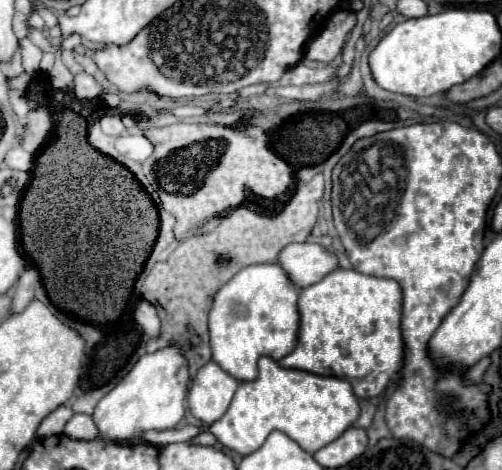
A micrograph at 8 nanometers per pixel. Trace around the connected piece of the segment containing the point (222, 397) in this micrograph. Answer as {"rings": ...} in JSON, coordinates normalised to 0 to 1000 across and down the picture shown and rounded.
{"rings":[[[412,770],[396,783],[384,821],[373,843],[376,877],[408,902],[436,894],[460,860],[460,847],[476,813],[444,791],[428,770]]]}

